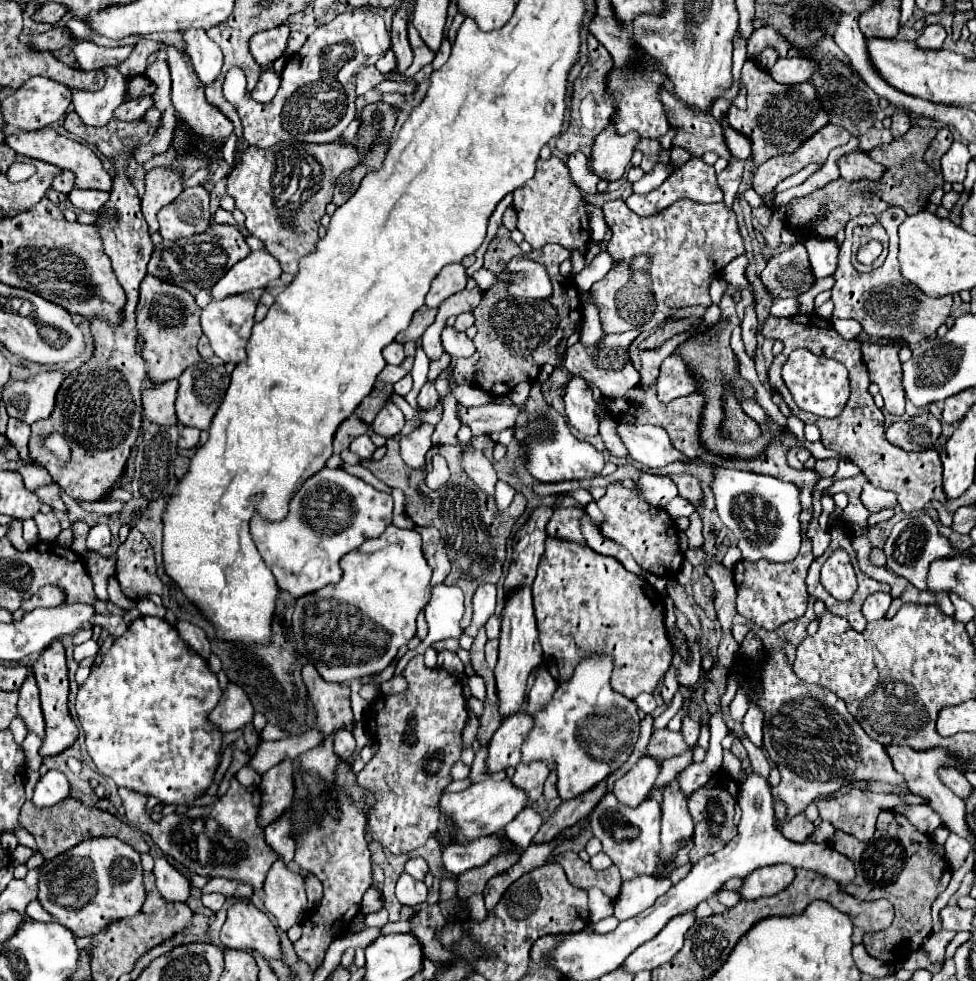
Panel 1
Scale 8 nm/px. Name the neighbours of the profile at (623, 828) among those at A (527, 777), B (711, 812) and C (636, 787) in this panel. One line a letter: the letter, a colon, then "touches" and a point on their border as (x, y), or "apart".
A: apart
B: touches (691, 849)
C: touches (625, 803)

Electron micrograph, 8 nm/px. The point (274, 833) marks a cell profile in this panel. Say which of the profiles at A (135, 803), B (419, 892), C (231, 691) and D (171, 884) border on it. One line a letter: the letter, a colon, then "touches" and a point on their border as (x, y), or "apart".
A: touches (268, 844)
B: apart
C: apart
D: apart

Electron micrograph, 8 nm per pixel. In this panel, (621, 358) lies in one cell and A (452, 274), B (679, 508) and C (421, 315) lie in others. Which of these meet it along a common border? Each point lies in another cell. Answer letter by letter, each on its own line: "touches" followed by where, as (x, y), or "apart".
A: apart
B: apart
C: apart

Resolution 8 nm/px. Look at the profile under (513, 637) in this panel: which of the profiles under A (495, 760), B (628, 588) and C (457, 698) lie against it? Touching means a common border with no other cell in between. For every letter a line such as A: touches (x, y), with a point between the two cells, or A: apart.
A: touches (511, 714)
B: touches (536, 624)
C: apart

